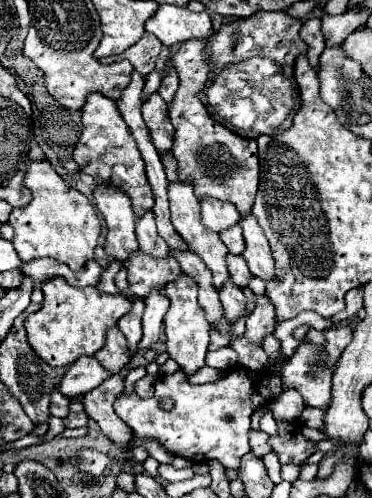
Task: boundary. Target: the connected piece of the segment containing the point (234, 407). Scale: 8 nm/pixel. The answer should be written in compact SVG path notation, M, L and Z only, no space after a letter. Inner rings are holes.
M231 366L223 372L223 378L215 380L215 382L207 382L201 386L193 386L187 382L187 376L177 370L173 374L161 374L157 376L155 382L155 394L151 398L139 398L137 394L123 394L115 400L115 412L121 420L125 420L129 424L129 428L135 432L135 436L139 438L157 438L171 454L187 458L191 462L207 462L207 460L219 460L227 470L239 468L241 458L251 452L249 446L249 434L251 434L251 426L249 426L249 418L257 408L267 406L275 396L271 390L271 378L275 374L271 370L263 370L263 372L251 372L245 370L241 366ZM169 398L173 402L171 410L163 410L161 408L161 400Z

